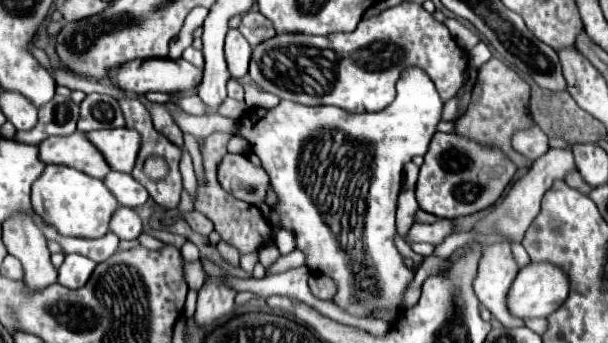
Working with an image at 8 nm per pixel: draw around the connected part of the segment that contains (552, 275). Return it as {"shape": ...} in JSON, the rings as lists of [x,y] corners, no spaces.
{"shape":[[[530,261],[526,267],[518,271],[518,277],[512,283],[512,291],[508,293],[508,307],[512,309],[512,315],[520,319],[548,317],[564,303],[564,299],[568,299],[568,291],[570,291],[570,279],[564,273],[564,269],[546,261],[544,263]]]}

